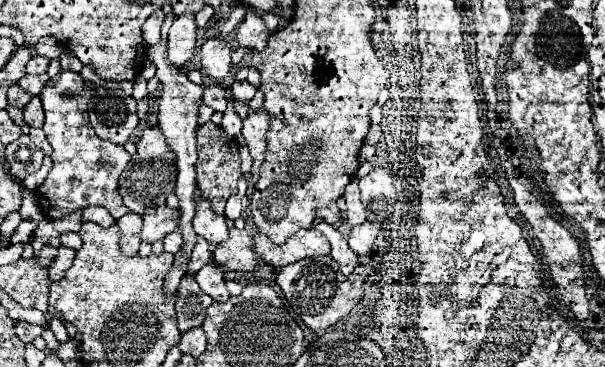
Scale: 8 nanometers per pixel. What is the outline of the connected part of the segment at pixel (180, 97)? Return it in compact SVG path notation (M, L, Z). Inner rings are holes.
M159 42L149 48L149 56L157 68L157 78L163 82L163 94L159 98L159 130L163 132L171 152L177 156L177 186L175 186L175 196L179 198L179 232L183 236L183 246L175 254L174 262L169 270L165 281L164 290L166 295L172 295L177 292L179 283L186 274L186 263L191 258L191 250L195 246L197 236L193 234L191 222L195 216L195 196L197 196L197 184L195 184L195 162L197 162L197 152L195 152L195 128L197 128L197 116L199 116L199 106L203 100L205 86L203 84L193 84L179 68L171 66L167 60L167 44Z

